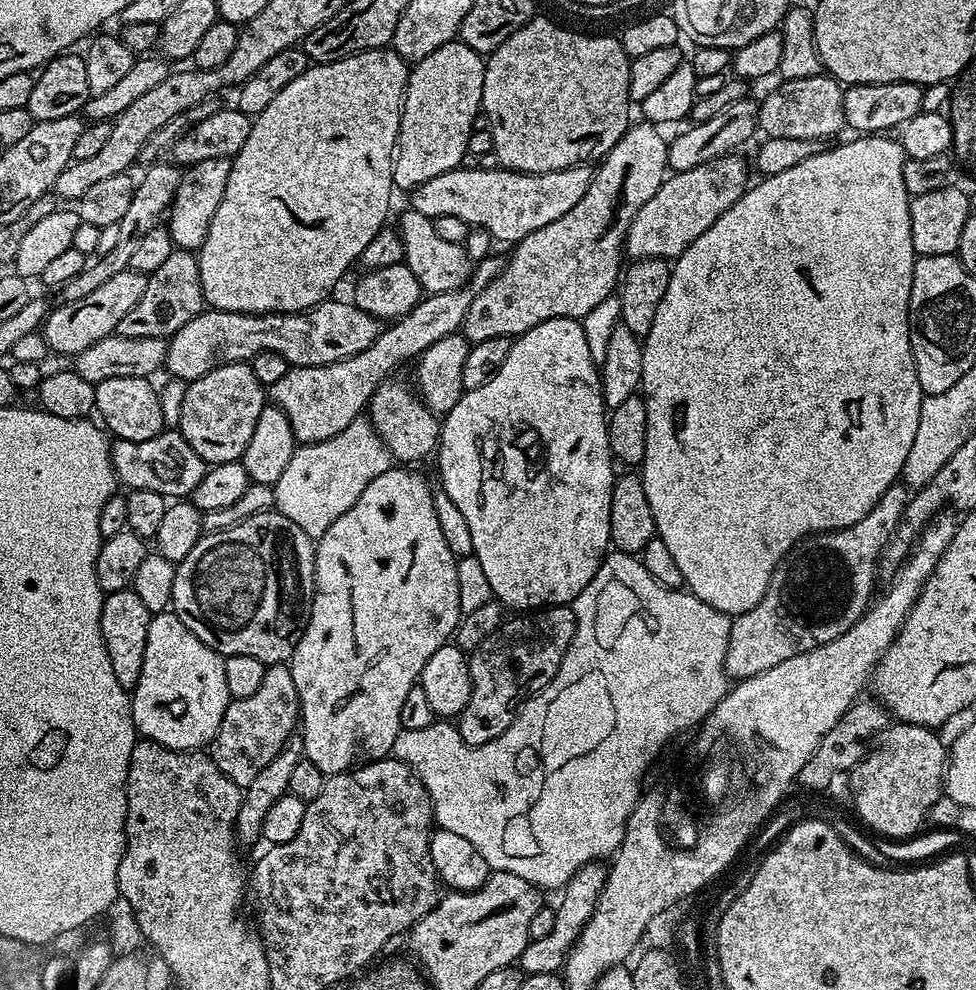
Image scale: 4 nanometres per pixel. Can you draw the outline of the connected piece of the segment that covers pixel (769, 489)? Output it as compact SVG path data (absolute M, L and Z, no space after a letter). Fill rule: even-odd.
M860 134L856 140L848 140L845 144L840 144L837 148L825 147L818 154L806 158L806 162L798 162L790 170L782 170L782 174L763 177L759 182L753 183L748 191L726 210L706 230L706 234L698 234L690 246L677 256L672 264L670 274L670 286L666 286L666 294L662 297L662 302L658 302L658 310L654 314L654 326L650 326L650 334L642 337L642 378L640 386L646 406L646 454L642 465L642 479L646 498L650 502L650 514L654 514L656 523L656 534L659 540L666 542L666 547L677 562L678 570L682 570L682 578L687 591L696 596L702 602L714 606L714 610L725 612L729 618L741 616L746 610L754 610L758 602L766 594L766 586L774 574L774 570L780 564L780 560L787 552L795 548L799 540L805 536L811 536L817 532L832 532L836 528L854 526L854 522L862 522L870 510L874 510L876 503L886 494L886 490L901 479L903 463L906 456L910 454L911 446L914 443L914 436L917 433L919 422L919 408L922 406L924 393L920 391L918 374L914 366L914 354L910 346L910 334L908 333L908 307L910 306L910 286L914 278L914 266L916 265L916 251L914 242L910 234L910 199L906 190L906 185L902 180L903 164L905 162L904 147L899 139L889 138L884 134Z

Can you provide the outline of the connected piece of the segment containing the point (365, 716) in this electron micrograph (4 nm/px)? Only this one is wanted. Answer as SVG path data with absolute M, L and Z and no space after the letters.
M393 466L378 474L378 478L374 478L374 482L370 482L370 486L362 490L358 502L354 502L354 506L350 506L350 510L346 510L346 514L342 514L342 518L338 518L338 522L334 522L334 526L330 526L330 530L326 530L326 534L318 537L314 544L316 586L312 593L312 607L308 610L308 625L304 627L302 638L294 650L290 667L296 693L300 699L299 723L302 725L302 732L304 728L302 756L303 759L314 762L314 766L318 766L318 770L322 770L325 777L336 776L339 772L349 771L359 765L385 759L391 753L394 742L402 730L400 719L406 693L417 687L426 662L430 662L430 654L449 643L453 639L456 627L460 625L462 611L458 598L458 557L450 550L450 546L446 546L442 530L438 530L438 514L434 514L433 489L428 488L427 482L418 473L411 472L408 468L411 467Z

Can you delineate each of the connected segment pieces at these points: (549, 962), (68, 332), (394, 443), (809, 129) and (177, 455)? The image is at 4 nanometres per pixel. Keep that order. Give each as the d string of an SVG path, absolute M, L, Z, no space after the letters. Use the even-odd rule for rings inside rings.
M593 862L582 866L571 876L559 893L560 901L554 904L554 926L546 938L537 940L529 939L526 950L522 950L518 961L518 967L525 974L550 974L559 973L564 966L564 959L568 957L568 951L572 944L579 938L581 930L586 922L594 914L594 906L598 902L600 892L608 877L608 869L603 863Z
M129 270L114 274L114 278L98 286L98 290L86 294L86 298L60 302L57 308L55 305L42 325L42 335L49 349L53 353L61 352L68 358L74 358L86 350L86 346L94 346L94 342L102 342L102 338L113 335L118 322L122 322L122 318L126 318L126 314L138 306L138 298L142 298L142 290L146 290L147 281L148 277L140 272Z
M385 382L372 395L366 409L367 419L371 420L372 428L382 438L392 459L396 462L412 462L408 460L424 460L437 451L440 442L440 425L437 413L425 406L424 401L411 387L404 384Z
M827 74L814 78L798 78L777 83L777 88L758 104L758 124L765 137L798 138L799 140L819 140L828 142L831 136L836 136L840 131L845 131L844 122L844 88L839 80L832 79Z
M165 430L146 442L130 442L116 440L111 445L112 471L125 489L154 490L154 494L165 498L188 498L202 482L206 465L198 454L194 454L194 446L186 442L179 431Z

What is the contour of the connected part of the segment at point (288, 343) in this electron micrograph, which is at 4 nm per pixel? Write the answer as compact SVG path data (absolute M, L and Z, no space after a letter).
M329 298L309 308L307 312L268 312L264 316L255 316L245 312L218 312L205 310L198 313L182 330L178 330L167 341L168 349L165 352L163 367L168 370L168 376L185 382L202 378L210 370L227 364L243 364L251 362L255 356L263 352L273 352L293 368L306 366L326 366L339 360L350 358L354 354L362 354L362 350L369 348L378 338L382 330L381 321L375 320L366 310L358 310L356 305L347 299L336 300Z

